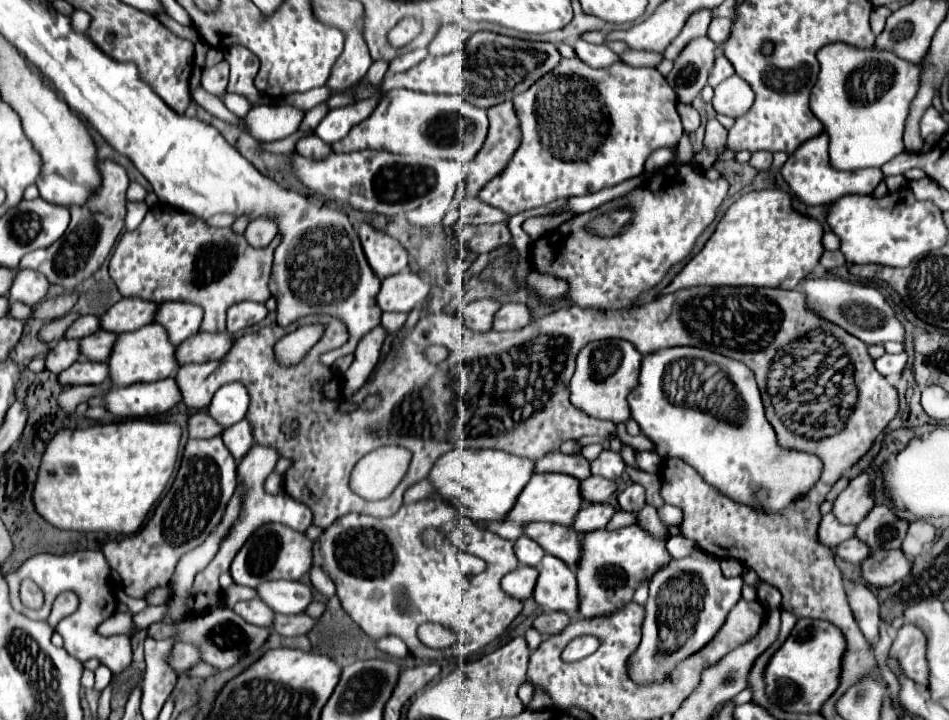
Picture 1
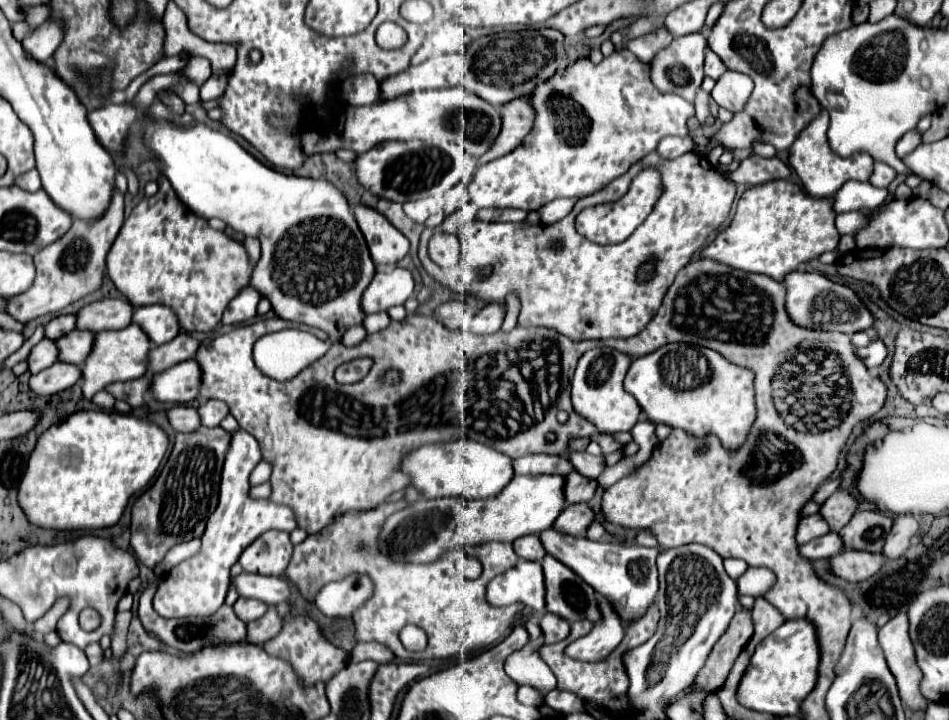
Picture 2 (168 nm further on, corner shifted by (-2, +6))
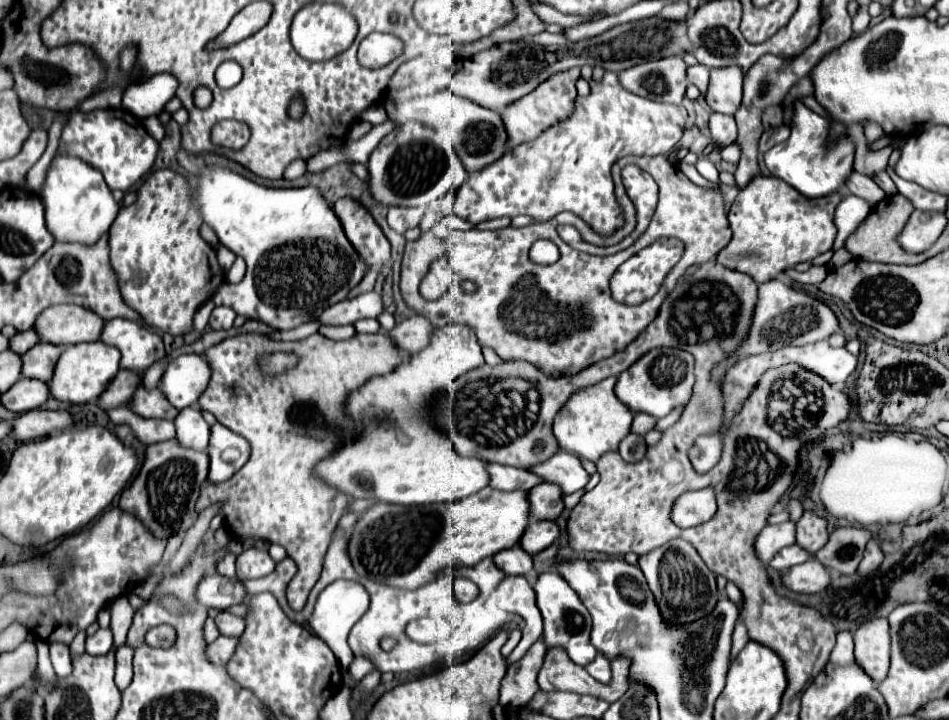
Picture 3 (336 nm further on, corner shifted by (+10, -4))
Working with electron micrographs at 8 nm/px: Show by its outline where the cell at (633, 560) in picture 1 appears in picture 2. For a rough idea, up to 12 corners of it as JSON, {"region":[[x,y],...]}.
{"region":[[599,598],[603,622],[575,640],[567,654],[601,662],[623,640],[625,630],[611,606]]}

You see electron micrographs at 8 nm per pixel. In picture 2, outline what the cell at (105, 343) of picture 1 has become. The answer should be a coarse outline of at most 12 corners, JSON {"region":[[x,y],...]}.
{"region":[[71,330],[55,340],[59,360],[81,366],[91,352],[93,334]]}

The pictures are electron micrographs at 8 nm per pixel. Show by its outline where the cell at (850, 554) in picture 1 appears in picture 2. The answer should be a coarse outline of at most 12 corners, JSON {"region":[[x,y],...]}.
{"region":[[825,534],[803,546],[807,560],[831,558],[843,550],[837,534]]}

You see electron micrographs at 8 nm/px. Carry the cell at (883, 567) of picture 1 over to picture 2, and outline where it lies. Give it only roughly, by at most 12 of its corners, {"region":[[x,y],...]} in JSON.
{"region":[[845,550],[831,556],[829,570],[847,582],[877,574],[881,554]]}

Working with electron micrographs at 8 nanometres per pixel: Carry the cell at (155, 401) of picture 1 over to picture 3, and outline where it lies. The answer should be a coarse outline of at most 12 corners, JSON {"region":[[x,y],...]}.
{"region":[[199,354],[171,360],[159,390],[173,408],[197,402],[211,368]]}

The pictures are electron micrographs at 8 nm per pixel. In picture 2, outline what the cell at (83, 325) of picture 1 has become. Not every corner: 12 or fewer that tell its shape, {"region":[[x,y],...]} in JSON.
{"region":[[57,316],[45,324],[45,338],[55,338],[75,328],[75,316]]}

